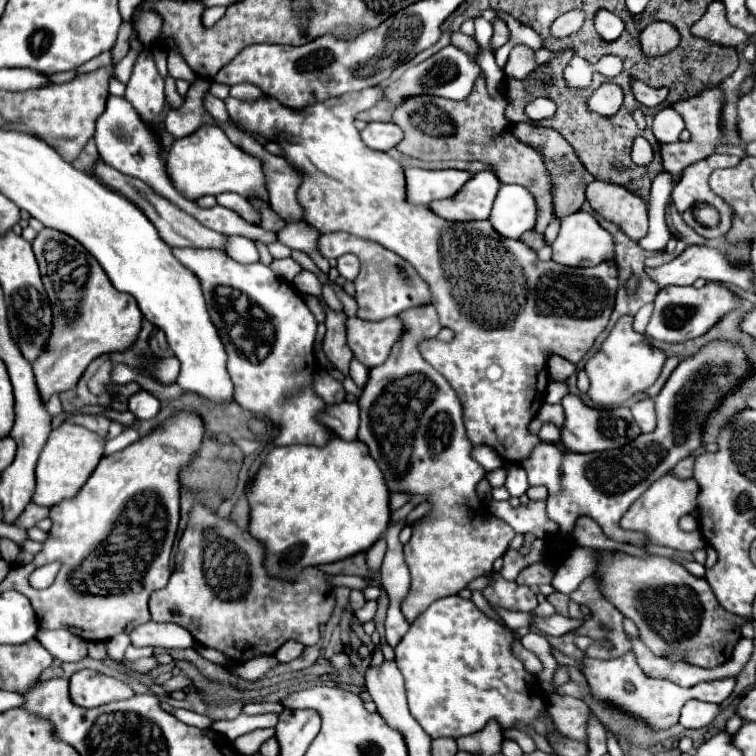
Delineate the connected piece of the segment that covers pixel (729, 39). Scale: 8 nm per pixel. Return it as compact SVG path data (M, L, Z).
M713 1L707 7L703 17L691 25L691 33L725 47L737 47L747 41L747 33L739 31L725 19L725 7L721 1Z

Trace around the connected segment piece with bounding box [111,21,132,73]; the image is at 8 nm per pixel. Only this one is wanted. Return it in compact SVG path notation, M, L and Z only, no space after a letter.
M123 21L121 27L119 29L119 33L117 36L117 40L115 46L112 48L112 72L114 73L114 66L117 62L119 62L122 58L124 58L130 47L129 47L129 39L132 33L132 22L127 23Z

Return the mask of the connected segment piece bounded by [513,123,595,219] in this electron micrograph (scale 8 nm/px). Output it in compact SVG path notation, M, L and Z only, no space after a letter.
M519 123L513 125L513 135L521 141L531 145L533 149L537 149L543 155L543 163L549 171L551 177L551 197L553 197L553 215L557 219L565 219L569 213L575 213L583 207L585 203L585 187L587 183L591 183L595 177L583 167L583 163L577 159L577 155L573 153L571 145L567 145L567 141L553 129L547 127L535 127L529 123Z

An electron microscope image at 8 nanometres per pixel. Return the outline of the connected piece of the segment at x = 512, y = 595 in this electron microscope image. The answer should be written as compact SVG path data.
M493 573L491 585L483 589L483 597L491 605L509 611L531 611L537 607L537 595L529 587L521 587L513 581L505 581L499 573Z

